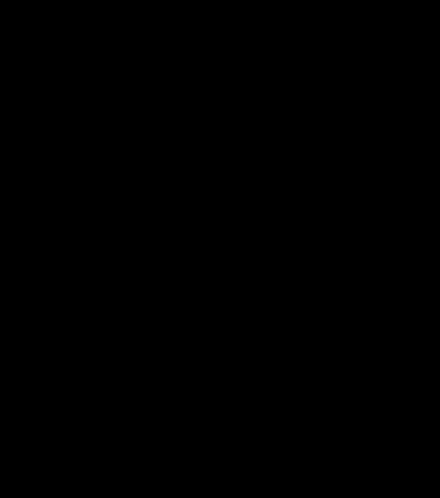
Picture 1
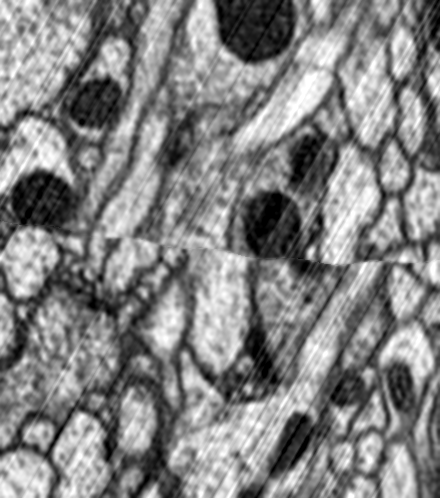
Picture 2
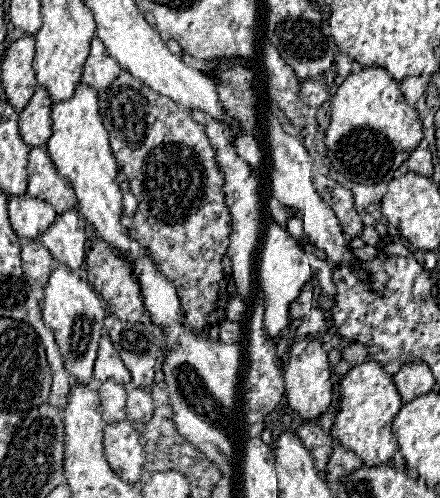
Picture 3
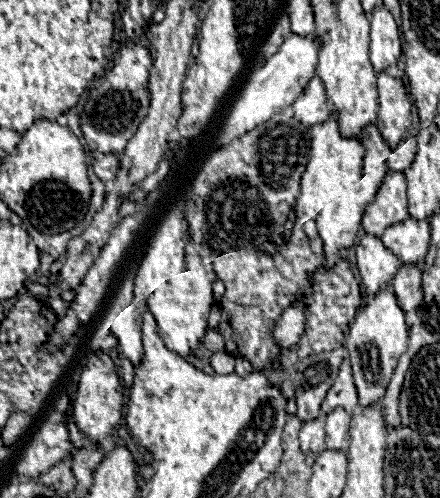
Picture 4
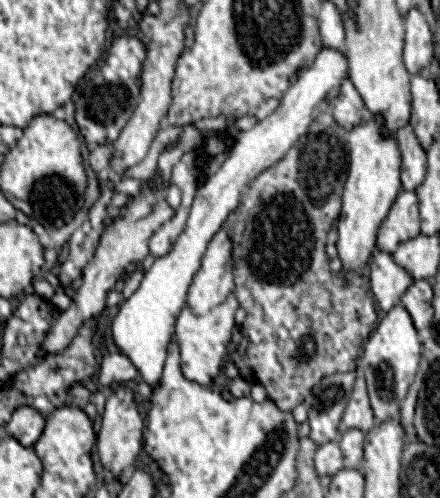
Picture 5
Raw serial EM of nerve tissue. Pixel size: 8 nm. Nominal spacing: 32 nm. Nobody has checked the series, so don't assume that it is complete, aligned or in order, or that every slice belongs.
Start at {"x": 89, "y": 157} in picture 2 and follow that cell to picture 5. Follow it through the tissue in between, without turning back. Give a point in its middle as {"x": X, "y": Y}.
{"x": 99, "y": 158}

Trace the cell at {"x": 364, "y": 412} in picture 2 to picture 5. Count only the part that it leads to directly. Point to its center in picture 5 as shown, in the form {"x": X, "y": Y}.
{"x": 359, "y": 414}

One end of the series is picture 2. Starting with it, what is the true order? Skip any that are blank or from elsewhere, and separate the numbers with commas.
2, 3, 4, 5

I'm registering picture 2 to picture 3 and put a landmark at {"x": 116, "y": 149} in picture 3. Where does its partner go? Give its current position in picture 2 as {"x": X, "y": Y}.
{"x": 320, "y": 198}

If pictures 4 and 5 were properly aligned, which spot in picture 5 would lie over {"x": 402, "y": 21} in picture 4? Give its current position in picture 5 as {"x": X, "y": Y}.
{"x": 436, "y": 27}

